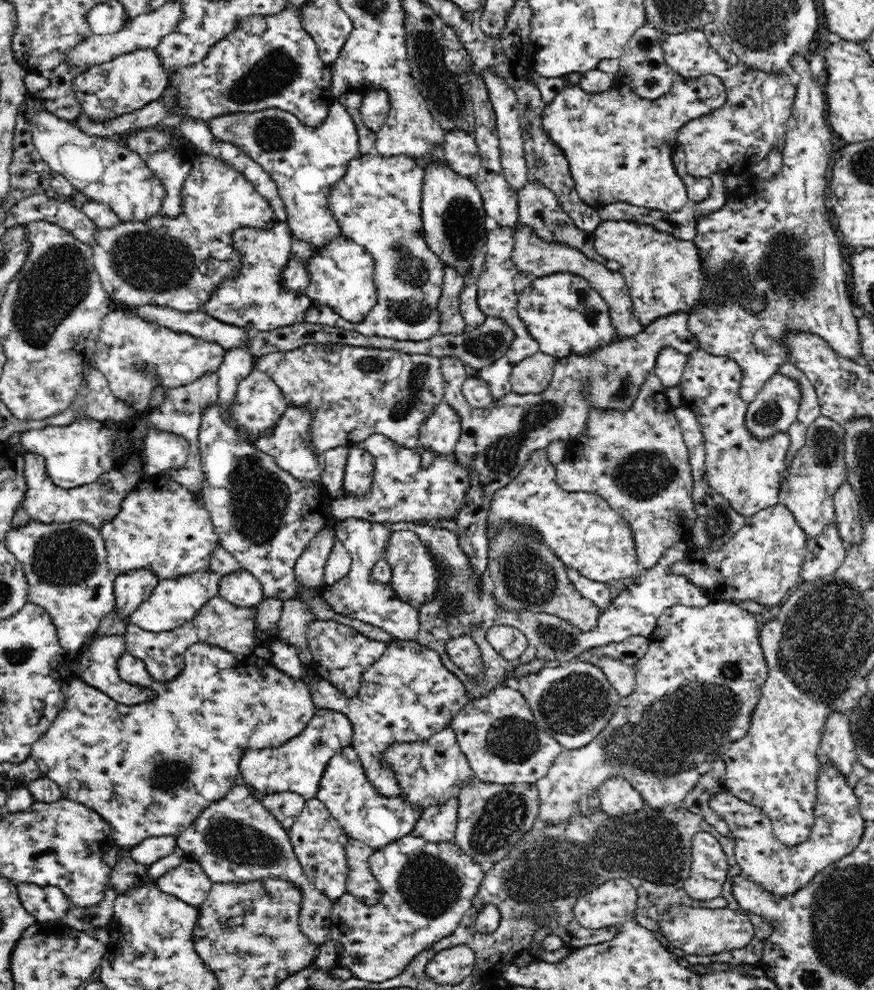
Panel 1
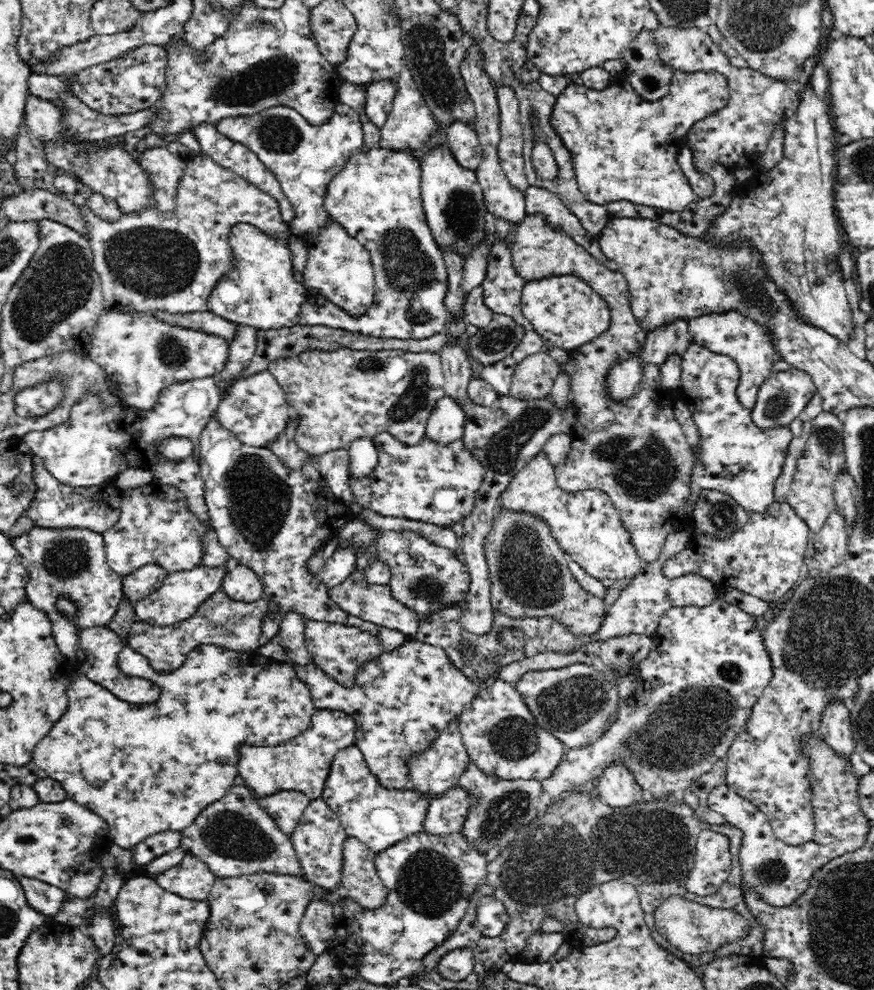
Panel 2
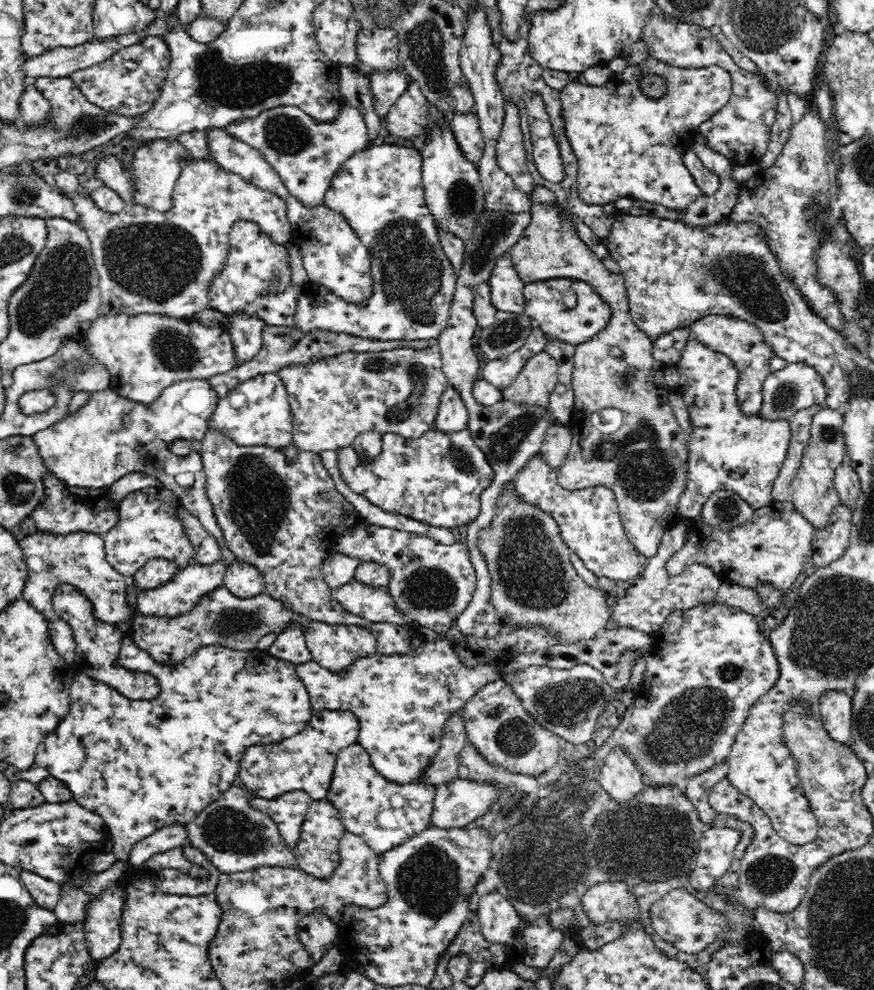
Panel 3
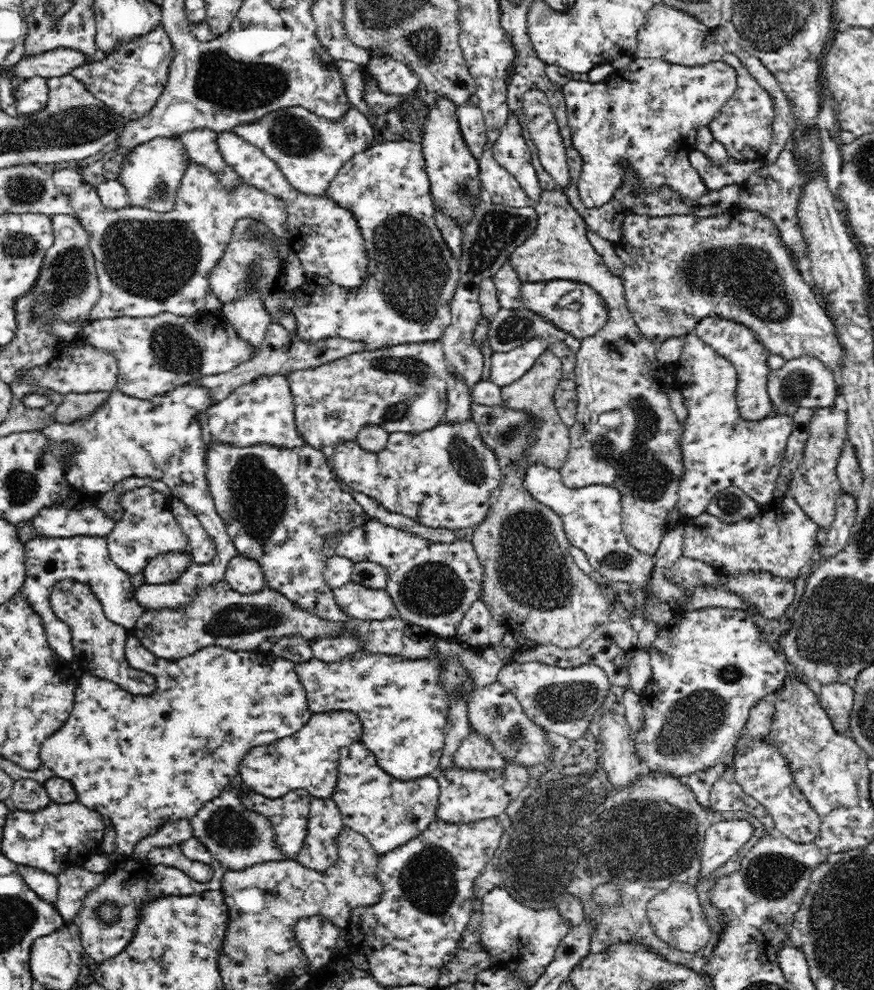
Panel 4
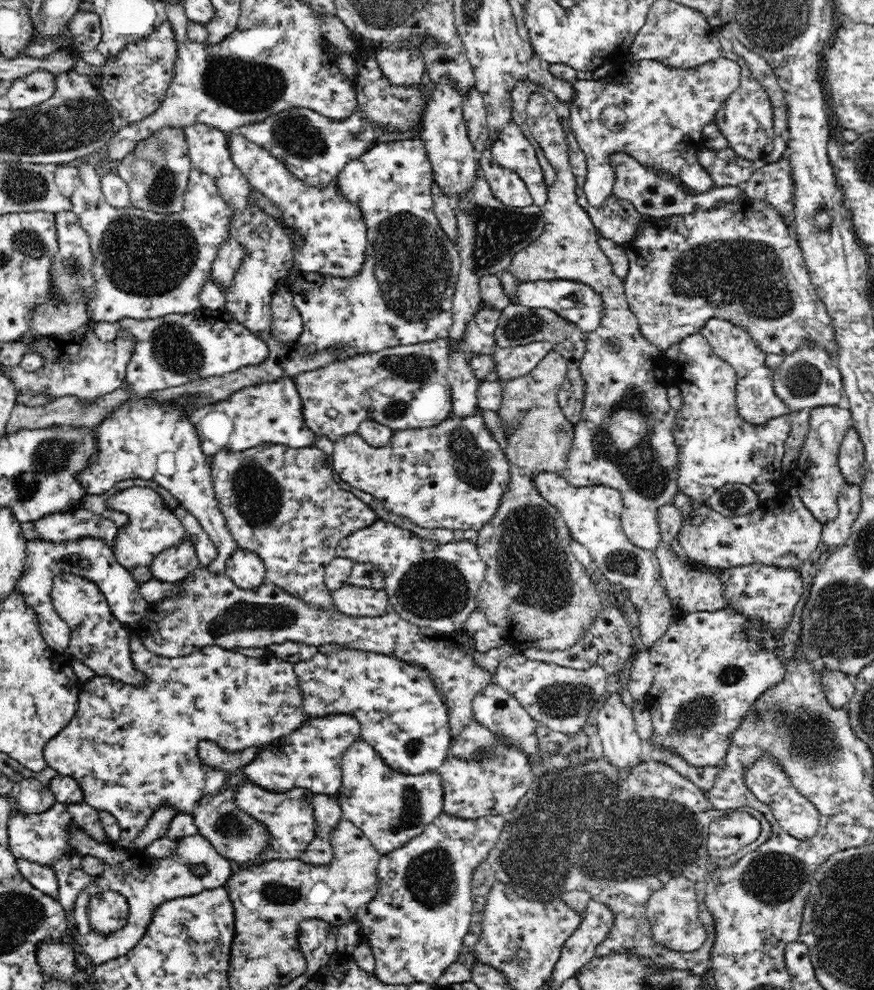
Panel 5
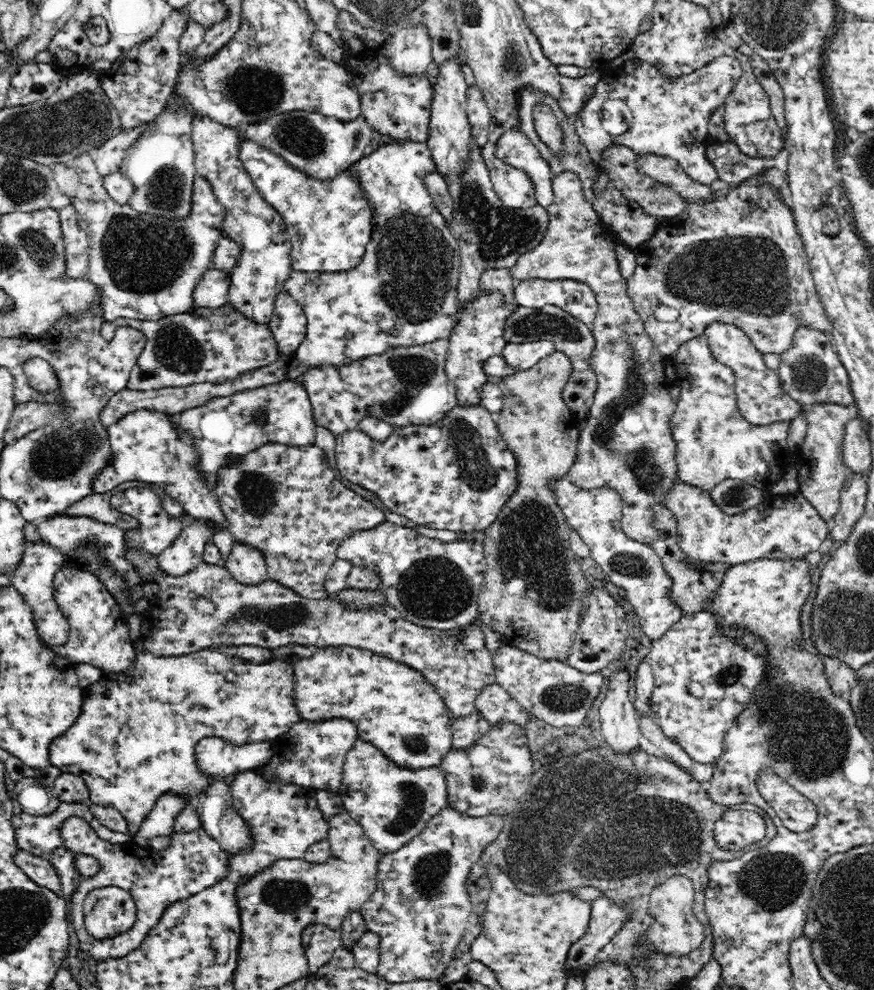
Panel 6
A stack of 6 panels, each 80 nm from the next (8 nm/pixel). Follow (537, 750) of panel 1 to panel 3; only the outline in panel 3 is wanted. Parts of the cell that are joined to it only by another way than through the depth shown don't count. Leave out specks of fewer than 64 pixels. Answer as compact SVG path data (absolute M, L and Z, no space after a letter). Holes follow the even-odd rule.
M505 680L484 686L463 707L461 716L468 742L488 761L503 766L508 772L538 777L550 770L560 756L560 742L523 707L522 702Z

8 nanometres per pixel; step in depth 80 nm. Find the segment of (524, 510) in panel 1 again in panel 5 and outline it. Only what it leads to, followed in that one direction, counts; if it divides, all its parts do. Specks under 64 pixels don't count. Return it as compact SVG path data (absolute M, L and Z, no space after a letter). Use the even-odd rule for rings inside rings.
M541 472L537 491L554 505L569 528L571 537L586 547L592 560L612 583L623 584L639 610L639 631L647 648L661 639L679 611L673 606L662 583L659 560L653 551L632 544L623 529L623 500L619 490L604 485L578 487L568 484L560 473Z

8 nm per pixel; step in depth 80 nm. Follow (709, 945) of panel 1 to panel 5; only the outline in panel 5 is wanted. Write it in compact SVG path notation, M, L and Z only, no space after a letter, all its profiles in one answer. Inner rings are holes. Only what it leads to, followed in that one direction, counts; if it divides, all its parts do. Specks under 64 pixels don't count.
M672 877L648 899L647 917L651 924L652 936L658 946L668 947L678 954L690 954L702 946L706 940L706 929L698 917L696 889L696 884L688 878Z

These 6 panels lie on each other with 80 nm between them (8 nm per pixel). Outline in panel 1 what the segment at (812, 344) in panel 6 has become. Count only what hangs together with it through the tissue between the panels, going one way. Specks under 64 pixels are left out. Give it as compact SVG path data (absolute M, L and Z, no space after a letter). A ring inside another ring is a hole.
M782 373L774 374L763 384L760 392L750 401L745 414L745 425L758 440L772 436L776 432L787 432L789 426L797 419L797 412L802 394L802 385Z

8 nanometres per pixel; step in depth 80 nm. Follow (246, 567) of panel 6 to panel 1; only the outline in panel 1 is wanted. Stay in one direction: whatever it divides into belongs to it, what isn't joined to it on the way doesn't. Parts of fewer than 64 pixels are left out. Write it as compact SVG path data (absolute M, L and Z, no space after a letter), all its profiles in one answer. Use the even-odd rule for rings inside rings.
M243 569L222 576L219 595L233 604L245 606L254 606L265 597L260 581Z

